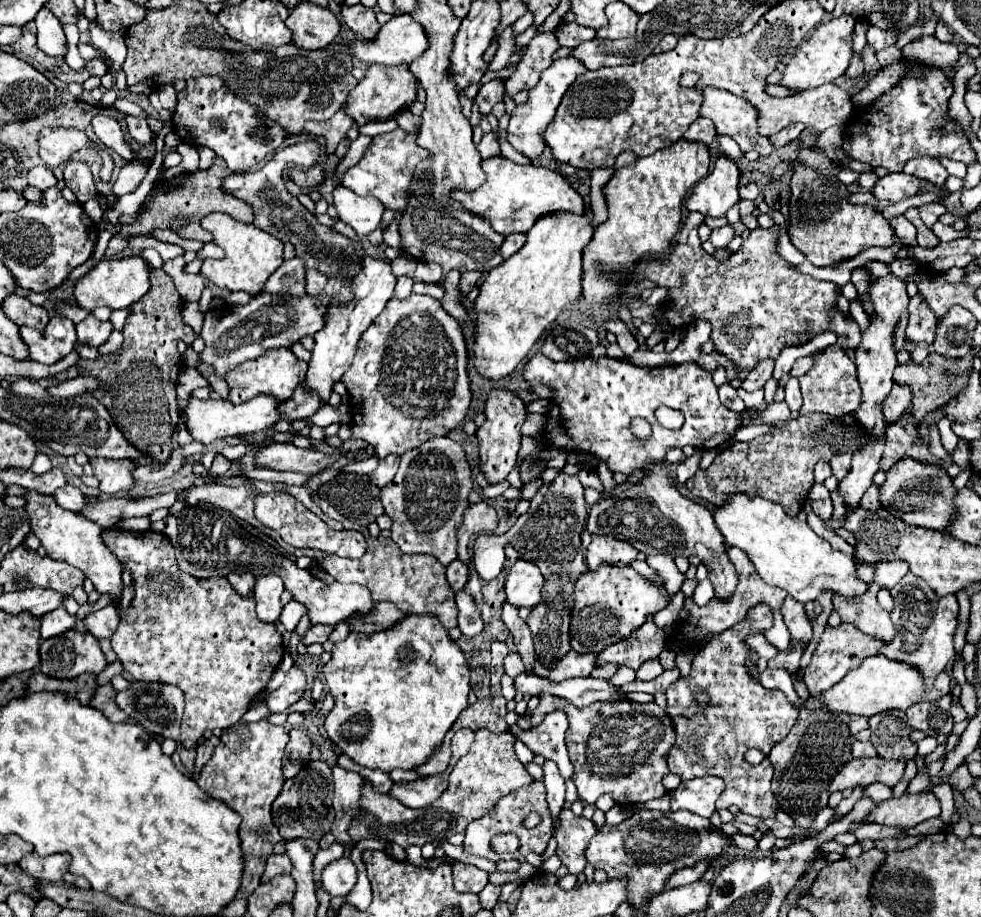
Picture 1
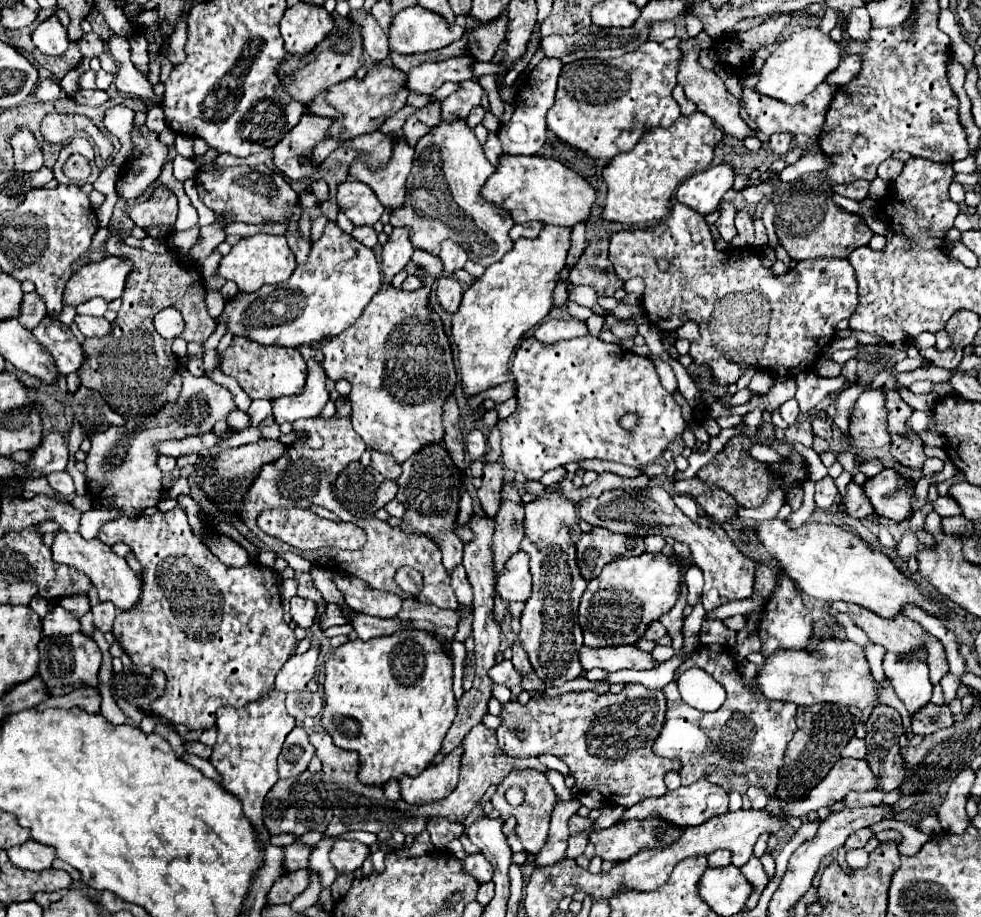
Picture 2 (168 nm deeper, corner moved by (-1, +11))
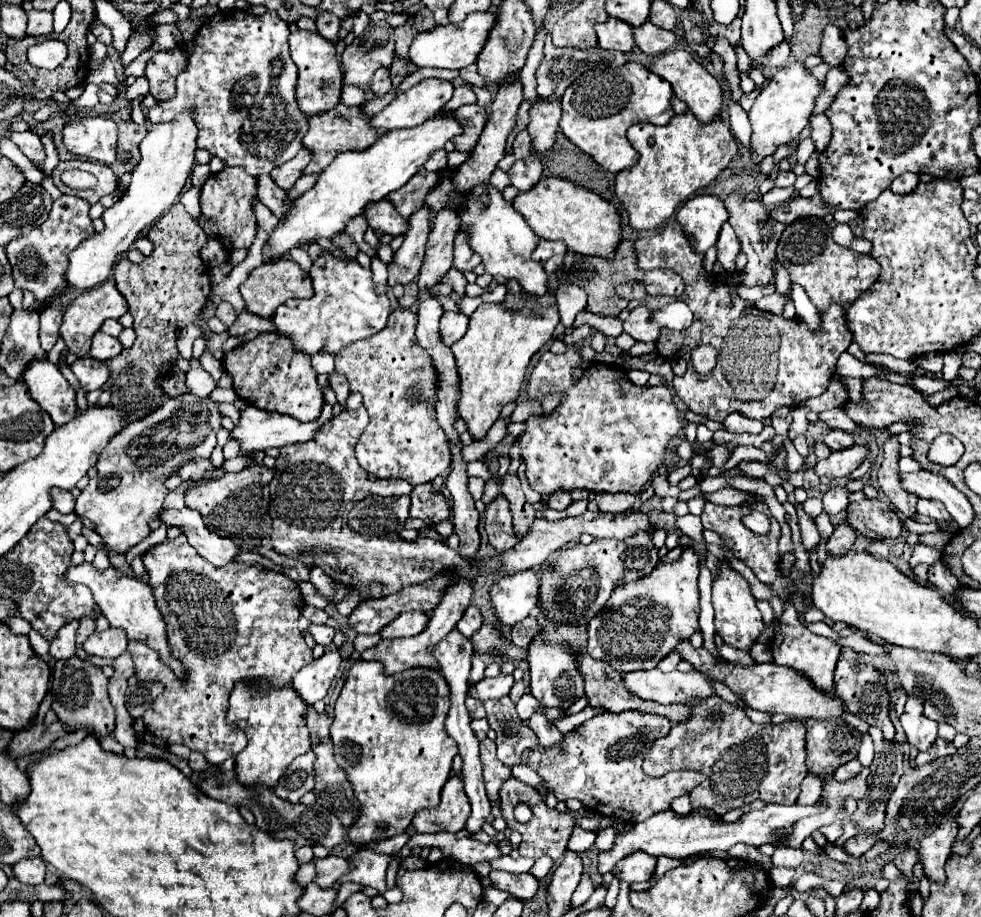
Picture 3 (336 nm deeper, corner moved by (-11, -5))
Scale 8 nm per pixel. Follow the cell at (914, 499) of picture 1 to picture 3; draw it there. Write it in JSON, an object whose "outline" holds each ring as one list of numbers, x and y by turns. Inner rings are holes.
{"outline":[[865,498,847,506,847,520,859,534,871,540,899,538,903,534,903,524,897,514,883,504,879,498]]}

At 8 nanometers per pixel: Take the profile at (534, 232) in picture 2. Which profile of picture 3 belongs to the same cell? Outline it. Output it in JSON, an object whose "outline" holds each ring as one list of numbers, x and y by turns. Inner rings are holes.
{"outline":[[541,240,537,244,537,248,533,250,533,260,535,262,547,262,551,256,555,254,565,254,567,252,567,246,563,242,549,242,549,240]]}

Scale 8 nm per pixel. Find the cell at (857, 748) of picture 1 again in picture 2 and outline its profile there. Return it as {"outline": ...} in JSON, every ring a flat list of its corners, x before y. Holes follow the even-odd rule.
{"outline":[[851,738,849,744,841,752,843,758,863,758,865,754,867,754,867,748,865,748,865,742,861,738]]}

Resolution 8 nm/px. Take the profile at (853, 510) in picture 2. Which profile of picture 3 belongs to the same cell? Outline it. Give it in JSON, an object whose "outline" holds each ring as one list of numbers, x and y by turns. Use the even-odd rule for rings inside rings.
{"outline":[[839,520,835,526,833,536,827,542,827,554,847,554,853,546,853,542,857,540,859,532,855,532,855,528,851,528,851,524,847,524,847,520]]}

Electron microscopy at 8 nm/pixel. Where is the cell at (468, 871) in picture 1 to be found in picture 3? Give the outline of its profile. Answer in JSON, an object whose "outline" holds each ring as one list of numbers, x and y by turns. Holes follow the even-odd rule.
{"outline":[[493,870,489,874,489,880,495,888,509,892,513,898,519,900,527,900,533,898,539,886,539,880,533,878,531,874,511,874,511,872,503,872,503,870]]}

